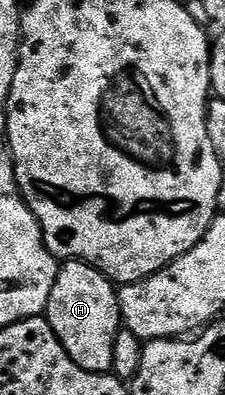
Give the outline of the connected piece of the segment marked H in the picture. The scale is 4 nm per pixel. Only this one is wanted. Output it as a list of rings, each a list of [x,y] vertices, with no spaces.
[[[66,260],[57,269],[55,286],[47,302],[44,315],[51,330],[59,338],[63,350],[76,364],[88,372],[113,371],[115,338],[122,331],[121,307],[117,301],[118,289],[114,281],[91,264],[81,260]]]

